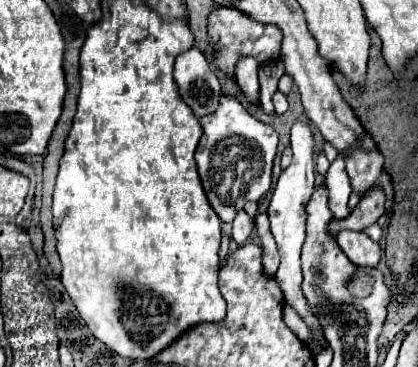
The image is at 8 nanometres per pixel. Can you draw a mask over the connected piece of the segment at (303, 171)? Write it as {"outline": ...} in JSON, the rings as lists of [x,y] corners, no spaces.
{"outline":[[[297,120],[291,128],[291,150],[293,150],[293,160],[291,166],[287,166],[273,190],[267,214],[269,214],[269,222],[271,222],[271,232],[275,236],[275,242],[279,246],[279,254],[281,254],[281,264],[277,274],[273,276],[285,296],[285,302],[301,316],[301,320],[305,320],[305,324],[309,324],[309,330],[313,334],[321,334],[325,338],[323,326],[319,322],[319,316],[309,308],[309,302],[305,300],[303,292],[301,292],[301,244],[305,242],[305,204],[309,202],[309,196],[313,194],[315,186],[315,144],[313,144],[313,134],[309,130],[309,126],[301,120]]]}

